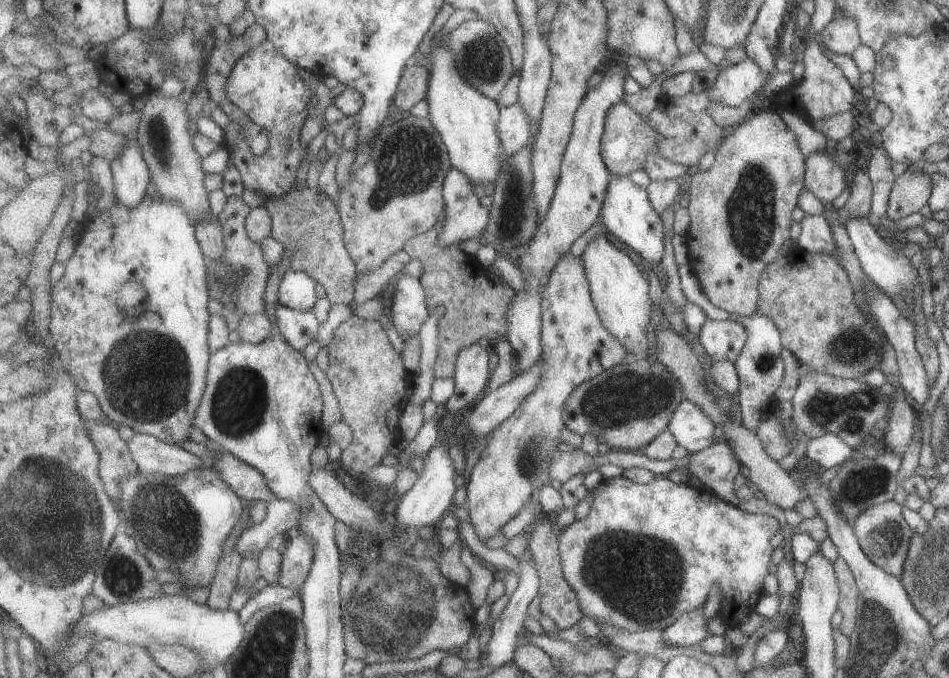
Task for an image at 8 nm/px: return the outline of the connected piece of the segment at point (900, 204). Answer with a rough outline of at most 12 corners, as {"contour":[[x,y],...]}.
{"contour":[[904,171],[889,191],[889,220],[919,212],[932,182]]}

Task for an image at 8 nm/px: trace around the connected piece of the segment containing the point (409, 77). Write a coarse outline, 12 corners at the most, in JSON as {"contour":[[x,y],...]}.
{"contour":[[410,63],[394,105],[410,111],[426,98],[429,69]]}

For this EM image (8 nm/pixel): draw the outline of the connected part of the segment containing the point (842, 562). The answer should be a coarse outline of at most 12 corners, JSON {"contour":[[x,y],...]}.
{"contour":[[847,561],[834,562],[840,586],[840,631],[855,632],[860,588]]}

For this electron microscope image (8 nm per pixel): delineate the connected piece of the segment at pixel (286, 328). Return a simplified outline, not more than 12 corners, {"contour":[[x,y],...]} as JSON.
{"contour":[[279,302],[277,326],[293,348],[315,340],[320,321],[312,309]]}

